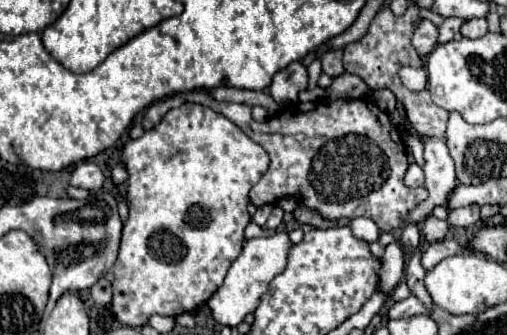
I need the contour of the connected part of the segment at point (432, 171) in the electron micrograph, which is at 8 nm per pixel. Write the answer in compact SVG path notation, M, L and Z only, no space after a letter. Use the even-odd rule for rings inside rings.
M423 139L425 145L425 187L429 189L429 199L423 201L417 209L413 209L407 221L421 223L433 207L447 205L447 197L455 191L459 183L455 177L455 163L449 155L449 149L443 139Z

